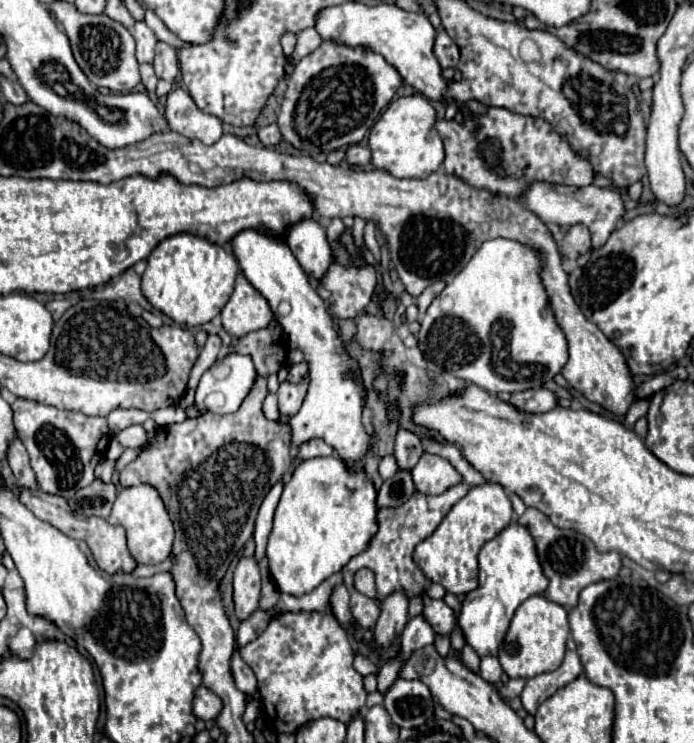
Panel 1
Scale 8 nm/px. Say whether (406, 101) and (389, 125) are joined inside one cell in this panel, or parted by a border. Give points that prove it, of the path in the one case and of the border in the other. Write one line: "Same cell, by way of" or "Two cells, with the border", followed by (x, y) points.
Same cell, by way of (399, 113)

